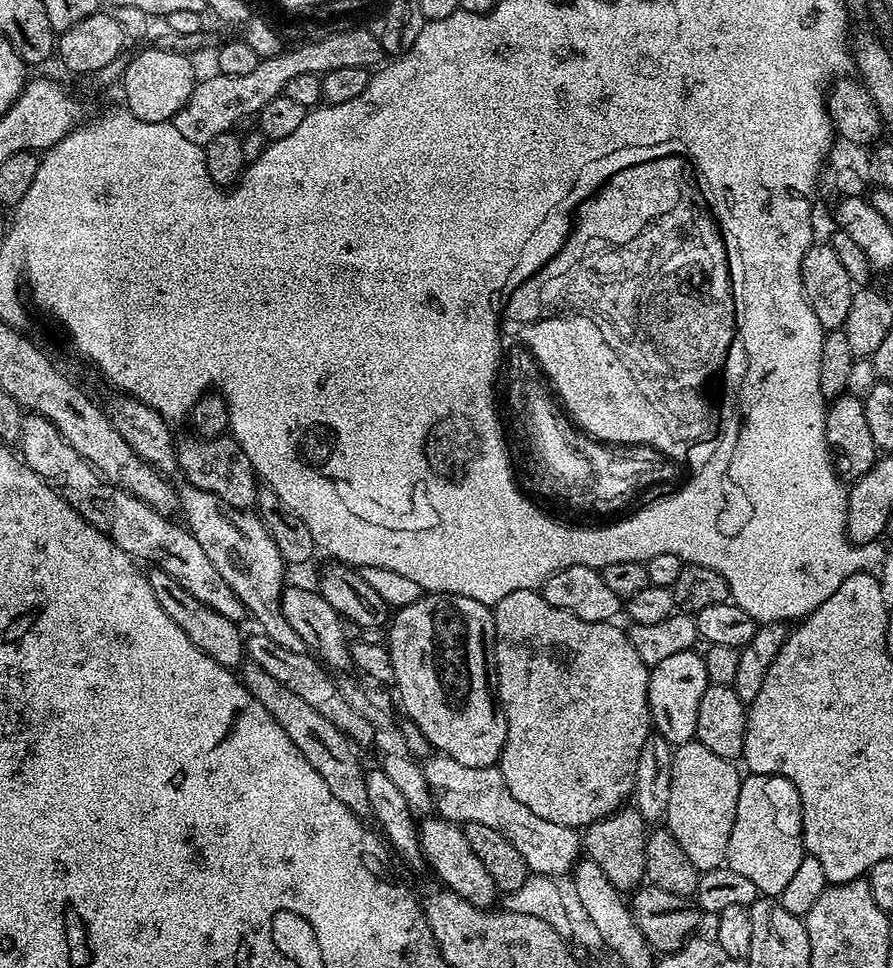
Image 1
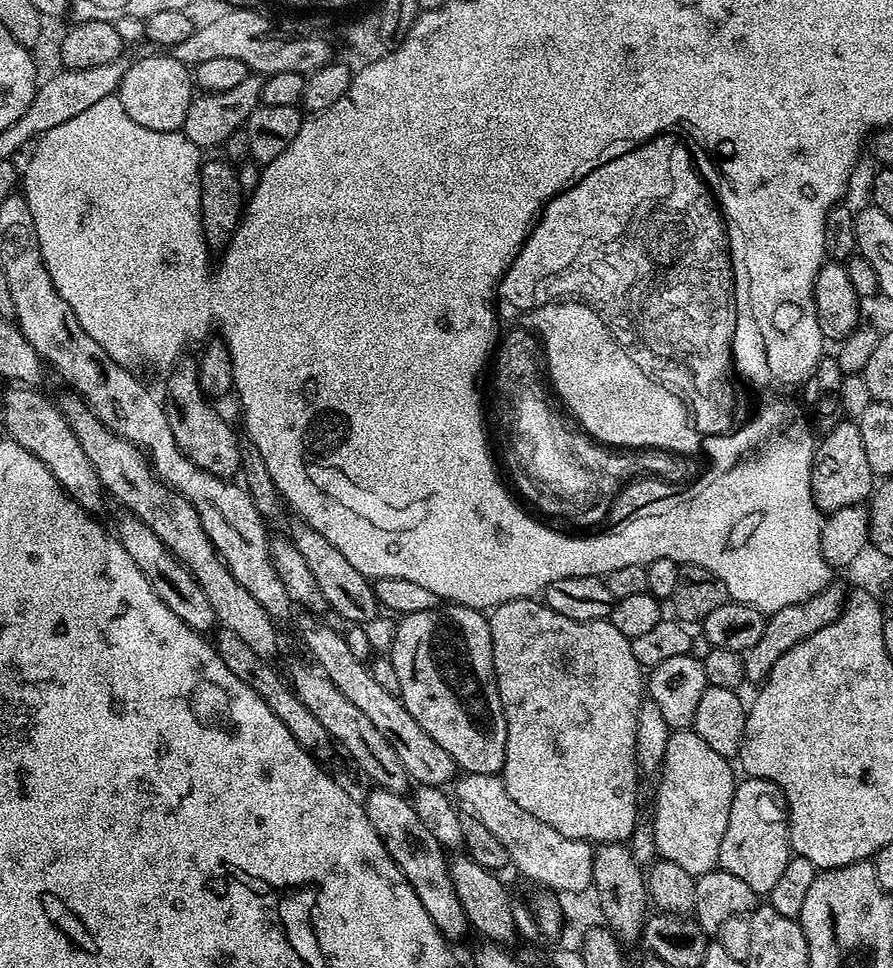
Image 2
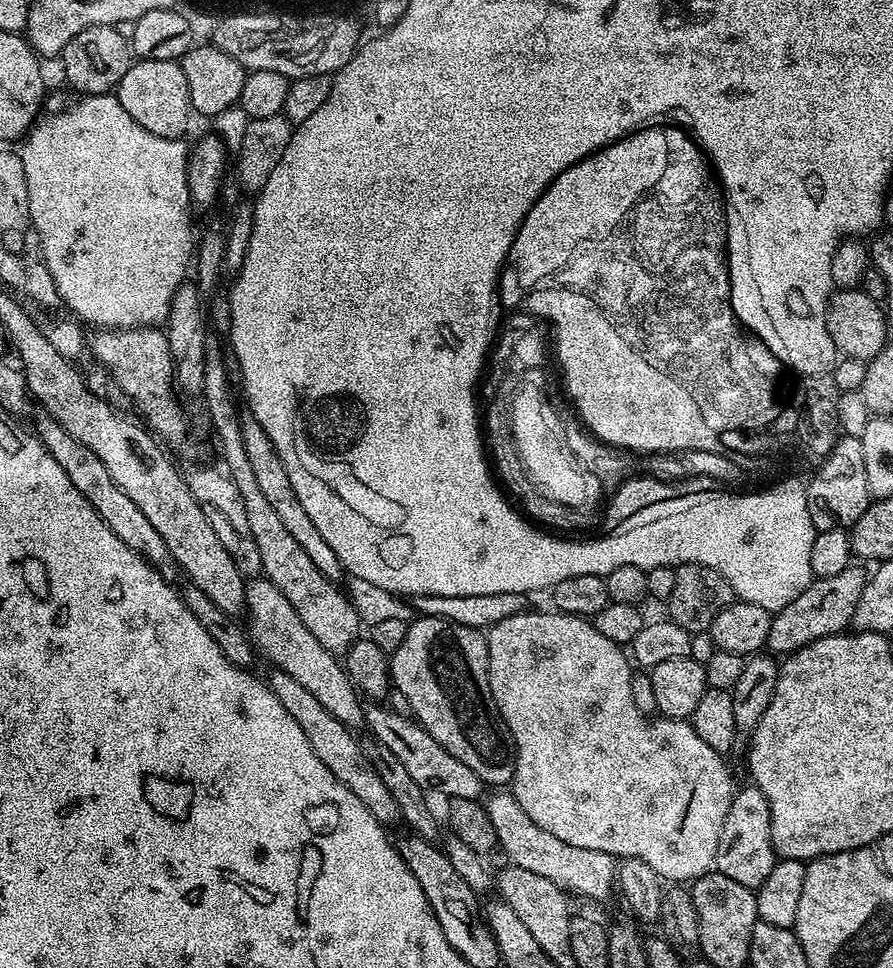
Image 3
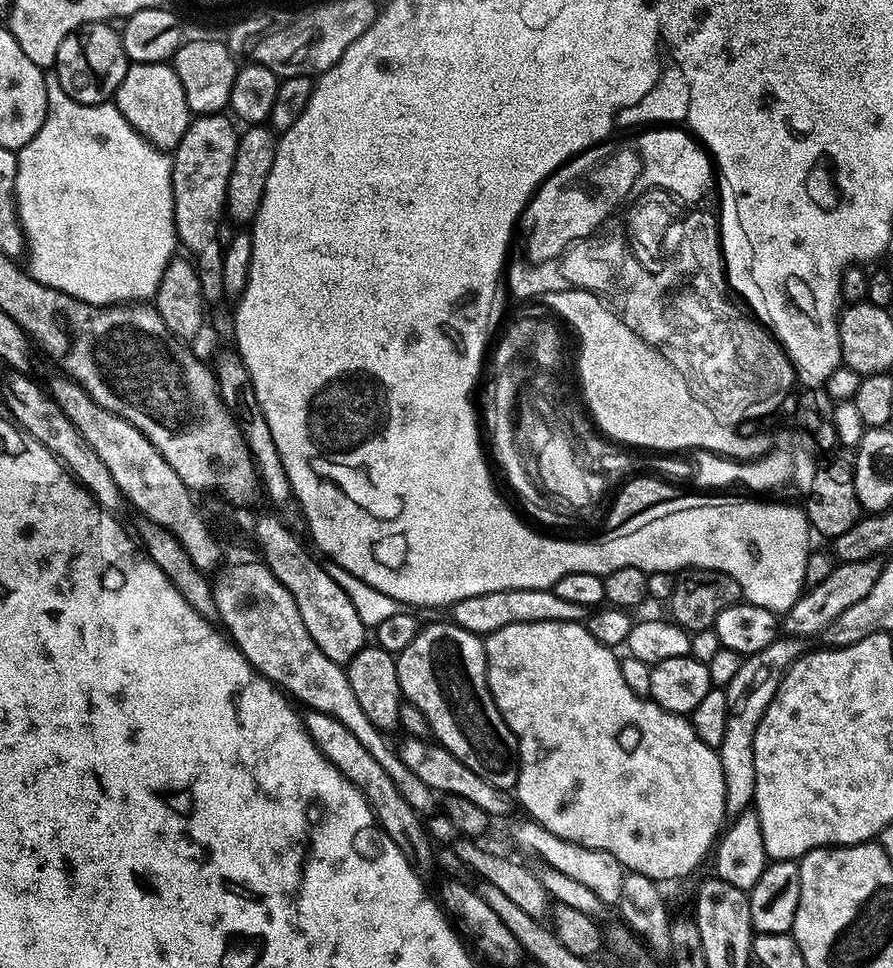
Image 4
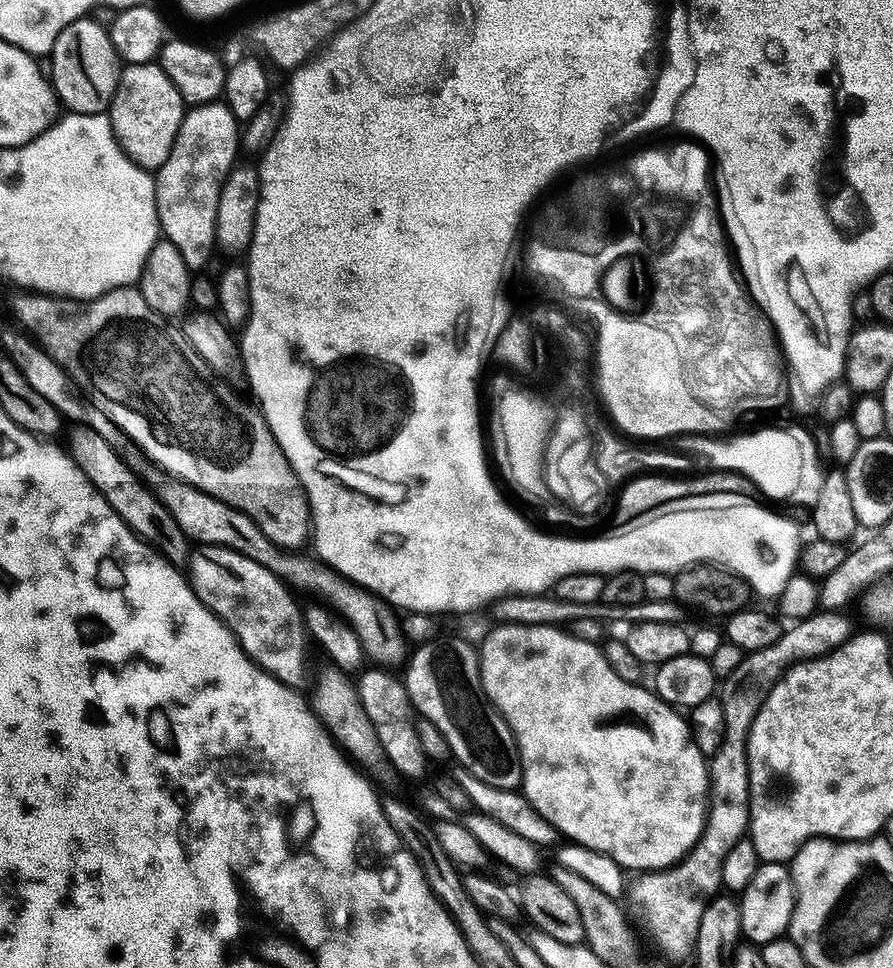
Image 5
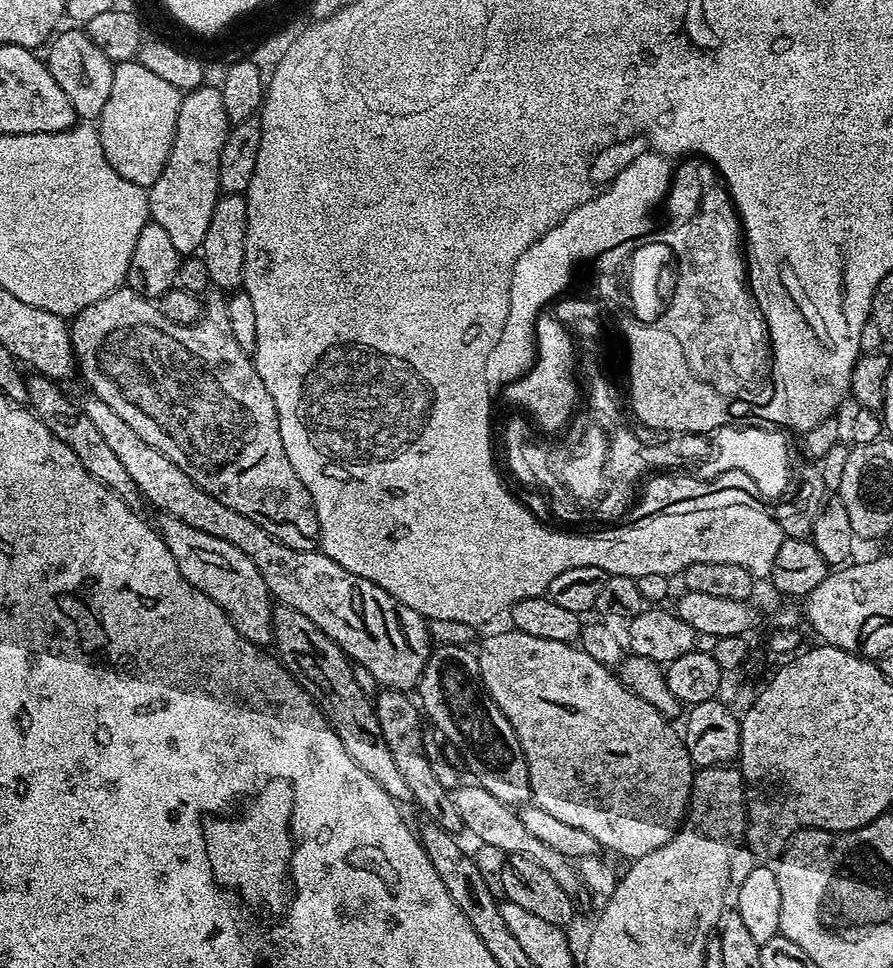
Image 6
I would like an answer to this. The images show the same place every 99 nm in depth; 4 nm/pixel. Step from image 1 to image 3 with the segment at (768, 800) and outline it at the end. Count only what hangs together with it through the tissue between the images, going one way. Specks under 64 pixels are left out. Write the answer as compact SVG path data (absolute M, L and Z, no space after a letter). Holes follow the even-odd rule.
M755 786L744 788L741 792L739 789L730 802L730 810L726 810L726 822L722 822L715 871L755 890L762 886L762 882L766 882L770 870L774 870L777 859L770 838L770 802L766 802L766 794L762 794L762 790Z

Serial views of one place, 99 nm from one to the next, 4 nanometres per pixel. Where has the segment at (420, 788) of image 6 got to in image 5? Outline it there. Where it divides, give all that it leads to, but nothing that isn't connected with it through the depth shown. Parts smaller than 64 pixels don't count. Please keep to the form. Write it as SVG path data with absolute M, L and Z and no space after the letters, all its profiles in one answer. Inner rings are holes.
M380 666L361 671L355 681L356 693L360 696L362 710L366 710L366 715L378 734L378 742L382 742L382 750L386 750L386 758L392 763L397 777L404 779L405 776L408 780L416 780L423 774L424 767L429 767L430 761L424 756L419 742L416 729L418 716L403 679L399 675L391 676L388 672L391 671Z

